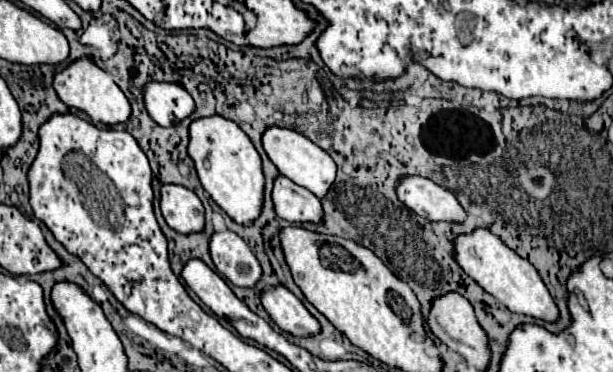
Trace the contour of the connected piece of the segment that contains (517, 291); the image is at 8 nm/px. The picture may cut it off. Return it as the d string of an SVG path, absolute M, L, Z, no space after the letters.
M478 227L472 233L458 235L454 239L454 259L468 277L472 277L484 291L494 295L510 311L524 313L536 319L558 319L558 307L550 297L546 285L542 283L538 271L516 251L512 251L498 235L490 233L490 229Z

